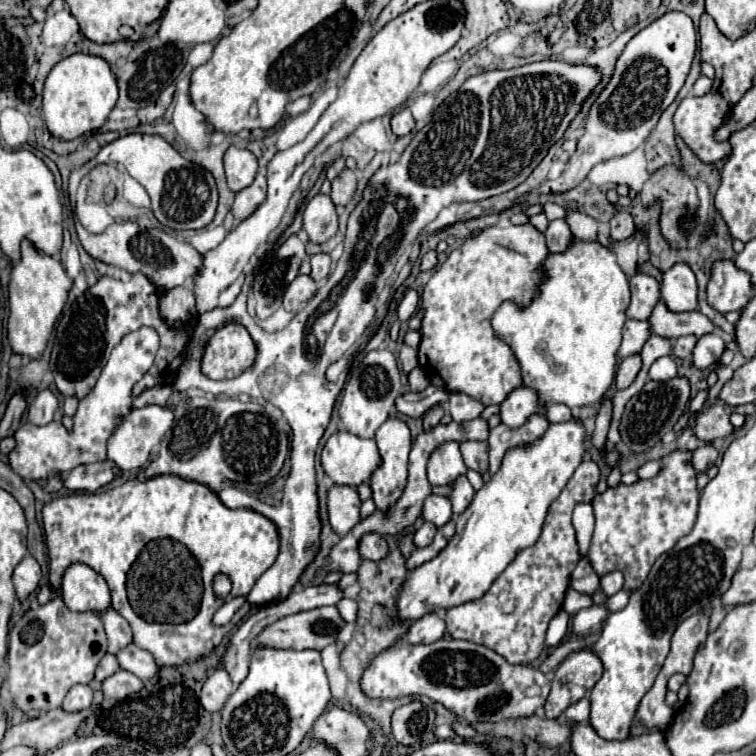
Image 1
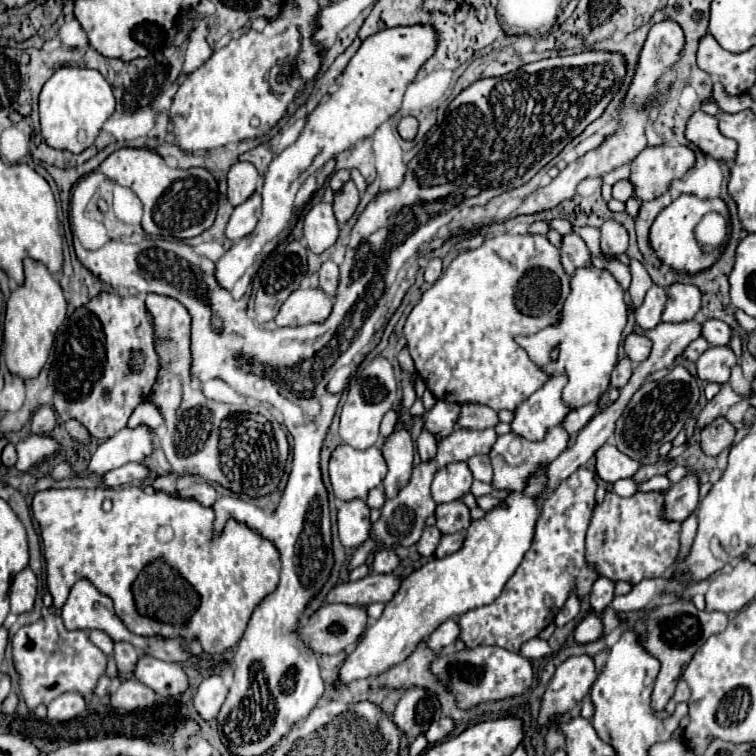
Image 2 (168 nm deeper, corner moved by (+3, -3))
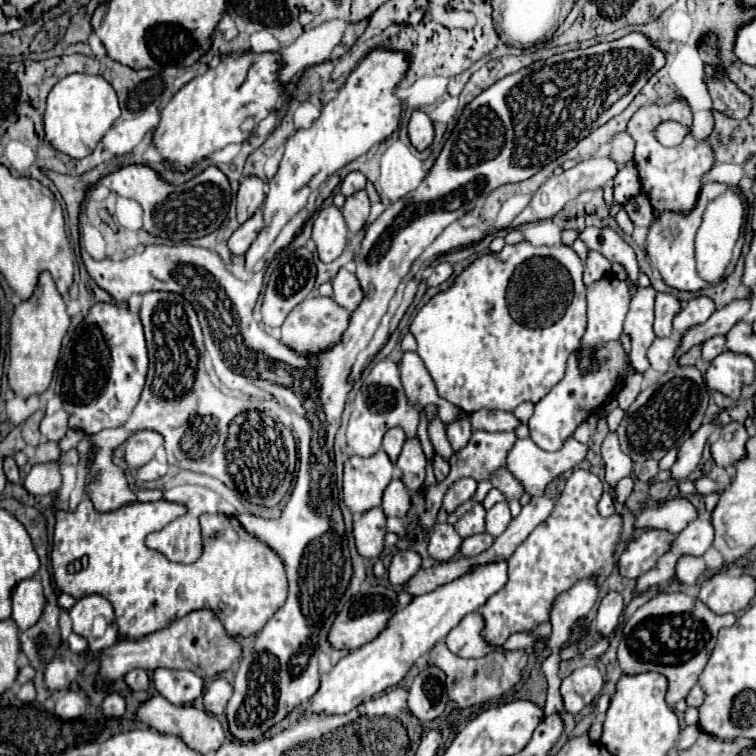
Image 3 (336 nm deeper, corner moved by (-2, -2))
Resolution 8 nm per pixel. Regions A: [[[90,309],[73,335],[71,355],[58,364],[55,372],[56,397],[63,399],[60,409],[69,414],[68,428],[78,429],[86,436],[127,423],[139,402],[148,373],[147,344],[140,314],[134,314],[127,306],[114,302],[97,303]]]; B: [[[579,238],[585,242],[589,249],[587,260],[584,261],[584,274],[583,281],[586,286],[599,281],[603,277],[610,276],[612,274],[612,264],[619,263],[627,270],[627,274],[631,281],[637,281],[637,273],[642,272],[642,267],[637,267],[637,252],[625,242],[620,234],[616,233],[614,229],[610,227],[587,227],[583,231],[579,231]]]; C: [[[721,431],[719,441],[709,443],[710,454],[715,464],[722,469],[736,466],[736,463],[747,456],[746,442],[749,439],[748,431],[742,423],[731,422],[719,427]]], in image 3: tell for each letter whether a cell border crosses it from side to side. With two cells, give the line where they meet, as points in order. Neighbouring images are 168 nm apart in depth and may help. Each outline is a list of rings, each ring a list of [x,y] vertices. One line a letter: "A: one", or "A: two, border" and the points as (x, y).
A: one
B: two, border (589, 250), (597, 250), (612, 263)
C: one

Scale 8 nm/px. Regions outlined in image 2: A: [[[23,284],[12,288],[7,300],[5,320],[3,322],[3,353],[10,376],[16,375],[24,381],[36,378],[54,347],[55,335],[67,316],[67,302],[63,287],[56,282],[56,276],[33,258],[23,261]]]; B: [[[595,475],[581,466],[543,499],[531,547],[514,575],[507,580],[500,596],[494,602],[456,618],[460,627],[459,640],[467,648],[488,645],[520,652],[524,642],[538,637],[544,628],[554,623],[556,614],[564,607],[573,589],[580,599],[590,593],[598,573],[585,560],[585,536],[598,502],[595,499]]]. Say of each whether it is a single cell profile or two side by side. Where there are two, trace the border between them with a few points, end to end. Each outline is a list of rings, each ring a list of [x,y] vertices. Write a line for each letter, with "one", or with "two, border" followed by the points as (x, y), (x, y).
A: one
B: one

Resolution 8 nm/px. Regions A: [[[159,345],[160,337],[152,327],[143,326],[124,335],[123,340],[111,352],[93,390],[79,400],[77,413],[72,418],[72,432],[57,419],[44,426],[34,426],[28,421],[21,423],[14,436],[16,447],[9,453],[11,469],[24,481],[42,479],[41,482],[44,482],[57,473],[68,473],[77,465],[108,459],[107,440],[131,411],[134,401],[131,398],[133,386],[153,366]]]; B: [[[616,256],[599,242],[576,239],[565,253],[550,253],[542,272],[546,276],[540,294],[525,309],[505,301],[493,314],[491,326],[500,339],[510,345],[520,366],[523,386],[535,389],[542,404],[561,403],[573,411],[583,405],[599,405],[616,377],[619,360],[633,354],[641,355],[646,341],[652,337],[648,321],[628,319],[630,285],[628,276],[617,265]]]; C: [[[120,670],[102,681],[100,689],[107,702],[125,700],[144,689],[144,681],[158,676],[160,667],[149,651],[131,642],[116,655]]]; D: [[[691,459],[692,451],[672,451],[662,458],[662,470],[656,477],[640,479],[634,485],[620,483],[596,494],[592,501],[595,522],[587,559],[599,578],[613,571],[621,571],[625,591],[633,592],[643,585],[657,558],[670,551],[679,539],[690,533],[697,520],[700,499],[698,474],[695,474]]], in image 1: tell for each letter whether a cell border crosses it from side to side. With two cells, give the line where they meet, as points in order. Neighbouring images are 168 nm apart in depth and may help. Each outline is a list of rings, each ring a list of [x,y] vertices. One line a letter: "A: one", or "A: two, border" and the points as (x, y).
A: one
B: two, border (627, 318), (621, 330), (621, 342), (617, 350), (617, 357), (619, 359)
C: two, border (120, 669), (129, 670), (143, 682)
D: one

